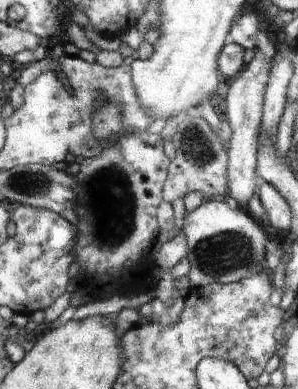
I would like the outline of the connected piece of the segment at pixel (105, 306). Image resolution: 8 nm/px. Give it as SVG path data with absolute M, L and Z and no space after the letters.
M140 292L134 296L112 296L108 300L100 300L100 302L92 302L92 304L86 302L76 308L70 322L86 320L90 316L118 316L122 310L138 310L148 300L154 300L154 296Z

